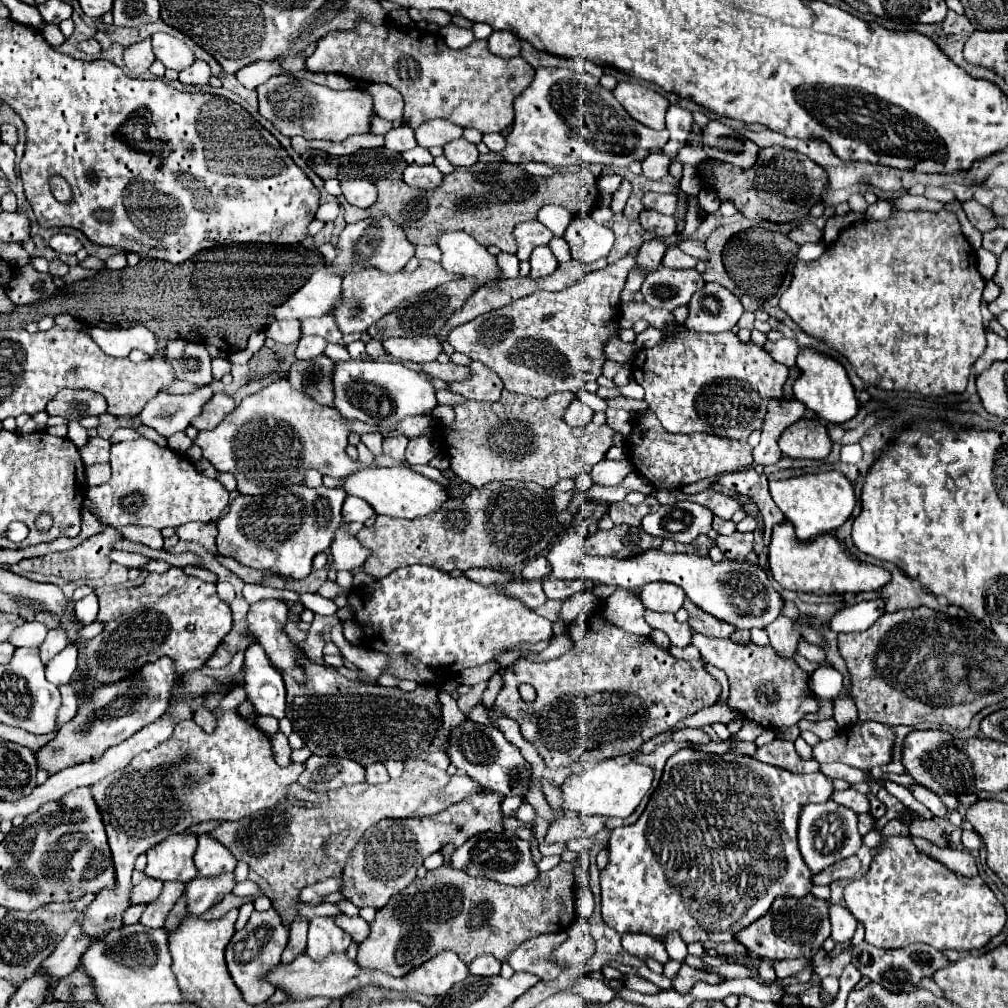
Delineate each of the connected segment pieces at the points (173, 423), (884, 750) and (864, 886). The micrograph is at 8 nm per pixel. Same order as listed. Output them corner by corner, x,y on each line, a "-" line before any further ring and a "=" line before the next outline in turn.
201,387
193,393
187,395
167,395
167,393
159,393
157,397
153,397
145,409
137,415
137,421
155,429
159,435
163,437
171,437
173,433
185,431
185,427
193,421
193,417
197,417
201,413
201,407
207,403
207,387
=
869,721
869,723
857,723
857,725
849,727
847,735
839,733
833,739
819,741
813,747
813,755
819,763
839,761
839,763
851,765
851,767
861,769
861,771
871,771
873,767
881,767
881,765
887,765
891,761
893,745
895,745
895,727
889,727
889,725
883,725
877,721
=
911,835
885,837
879,847
879,853
871,861
869,871
861,879
855,879
845,887
843,899
853,917
863,923
865,941
879,949
897,949
907,947
911,943
927,943
939,951
969,951
987,945
1005,927
1005,909
979,875
965,877
953,873
937,859
919,851
913,845

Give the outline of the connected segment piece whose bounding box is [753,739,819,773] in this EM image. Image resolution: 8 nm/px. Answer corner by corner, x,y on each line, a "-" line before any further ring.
773,739
771,743
757,747
757,751
753,753
755,759
787,769
791,773
813,773
819,771
819,763
815,759
801,759
793,747
791,741
783,741
783,739

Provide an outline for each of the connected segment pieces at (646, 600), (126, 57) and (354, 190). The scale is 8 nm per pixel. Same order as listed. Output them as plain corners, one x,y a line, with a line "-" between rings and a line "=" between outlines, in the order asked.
647,583
639,593
645,609
661,611
661,613
677,613
677,609
685,601
685,591
679,585
671,583
=
145,39
141,43
127,47
123,53
123,61
131,73
135,73
135,75
145,73
151,67
151,63
155,61
155,55
151,49
151,39
=
347,179
347,181
341,181
341,189
343,189
343,197
355,207
369,209
377,201
377,189
371,181

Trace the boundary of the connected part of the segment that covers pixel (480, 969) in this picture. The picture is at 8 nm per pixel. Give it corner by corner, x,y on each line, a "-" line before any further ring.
479,955
475,961
471,961
469,965
469,971
473,975
479,975
479,977
491,977
491,975
499,975
499,969
501,969
501,961
491,957
491,955

